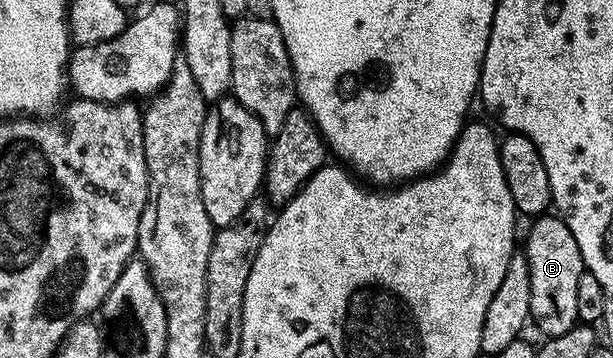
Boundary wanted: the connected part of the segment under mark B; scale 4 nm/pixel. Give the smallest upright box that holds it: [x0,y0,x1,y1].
[522,213,584,339]

